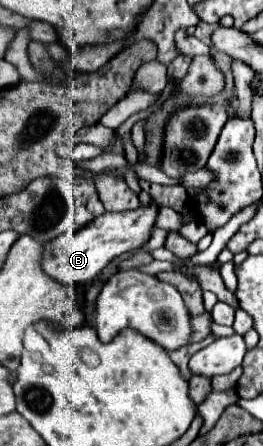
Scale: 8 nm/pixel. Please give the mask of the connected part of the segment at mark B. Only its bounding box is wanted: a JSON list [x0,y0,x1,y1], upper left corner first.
[40,203,158,287]

